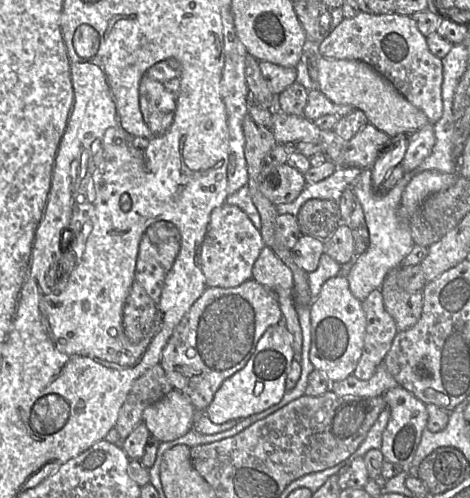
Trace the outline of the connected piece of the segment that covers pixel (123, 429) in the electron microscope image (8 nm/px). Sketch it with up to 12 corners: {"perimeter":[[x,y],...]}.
{"perimeter":[[161,364],[133,384],[116,425],[121,442],[143,411],[174,390]]}

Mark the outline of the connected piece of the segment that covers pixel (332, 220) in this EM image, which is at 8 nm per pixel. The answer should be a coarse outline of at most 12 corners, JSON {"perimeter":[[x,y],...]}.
{"perimeter":[[307,200],[302,235],[327,241],[342,223],[338,203]]}

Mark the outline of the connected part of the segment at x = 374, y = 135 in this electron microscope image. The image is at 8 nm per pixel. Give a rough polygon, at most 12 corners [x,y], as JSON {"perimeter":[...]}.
{"perimeter":[[366,124],[343,142],[341,166],[371,169],[391,137]]}

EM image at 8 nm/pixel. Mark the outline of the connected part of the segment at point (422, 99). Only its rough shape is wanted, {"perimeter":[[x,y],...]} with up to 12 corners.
{"perimeter":[[360,11],[321,40],[323,58],[385,77],[429,123],[442,60],[411,16]]}

